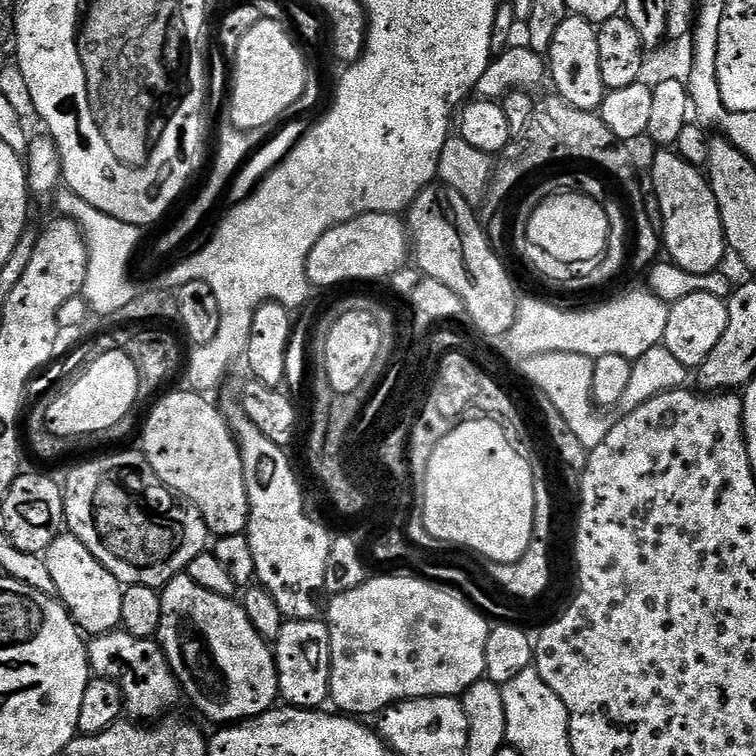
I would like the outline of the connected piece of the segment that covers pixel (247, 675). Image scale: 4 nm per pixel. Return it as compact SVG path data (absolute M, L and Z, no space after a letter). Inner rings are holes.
M186 574L175 576L160 592L162 622L158 643L164 657L170 662L172 672L180 684L183 695L192 699L192 704L216 726L231 726L242 720L271 712L277 703L280 687L273 645L254 630L254 622L246 618L246 610L239 599L214 594Z

